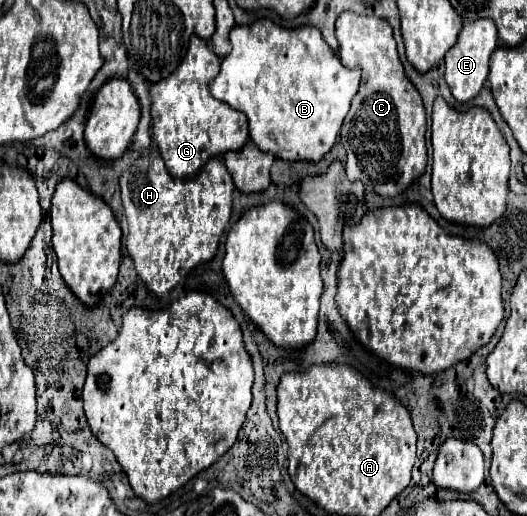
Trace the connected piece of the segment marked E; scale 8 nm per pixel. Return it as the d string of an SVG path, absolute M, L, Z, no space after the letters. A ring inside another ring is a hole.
M479 19L475 23L463 25L457 43L445 55L445 81L447 81L453 97L459 103L471 101L485 85L487 75L489 75L489 57L495 51L497 43L499 43L497 27L491 19Z

